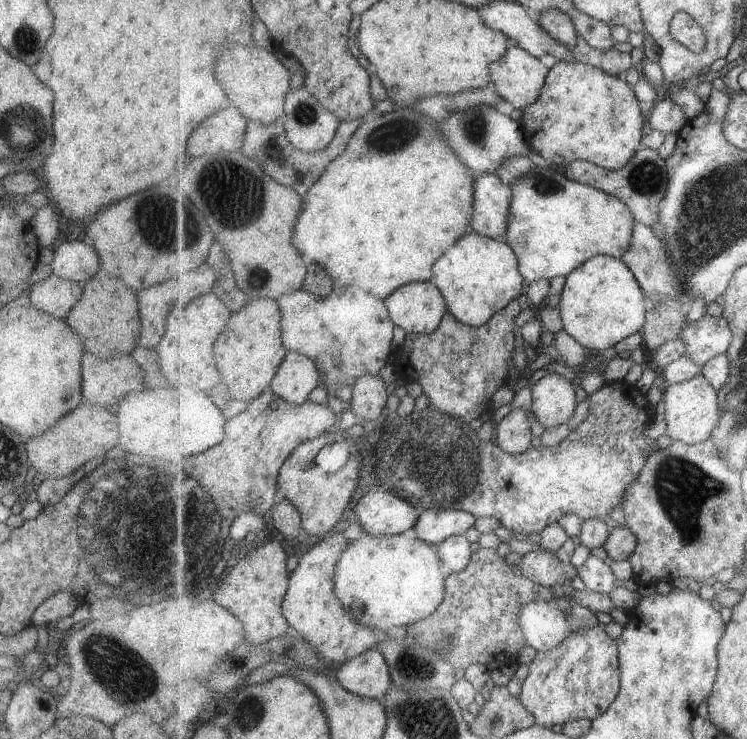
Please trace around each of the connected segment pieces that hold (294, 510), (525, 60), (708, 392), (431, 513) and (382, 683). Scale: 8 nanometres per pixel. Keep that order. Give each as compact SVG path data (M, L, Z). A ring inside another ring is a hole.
M280 498L270 513L273 524L280 533L289 541L289 544L295 548L299 540L301 528L304 528L302 514L299 509L287 498Z
M519 46L511 47L501 60L491 66L492 82L500 97L520 110L524 110L530 104L533 104L541 96L543 87L546 86L549 71L550 68L547 68L539 60L539 57L533 56Z
M704 374L682 383L670 384L662 402L668 422L667 436L690 445L709 439L722 420L723 408L718 391Z
M428 508L424 509L412 533L439 546L450 536L465 535L476 526L478 519L472 512L463 509Z
M377 647L348 660L333 672L347 690L368 699L381 701L393 690L390 664Z

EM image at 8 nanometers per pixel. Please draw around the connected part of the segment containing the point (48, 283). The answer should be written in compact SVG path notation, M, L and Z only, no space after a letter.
M51 273L32 284L28 297L37 310L65 320L69 309L81 298L81 295L82 284L60 279Z

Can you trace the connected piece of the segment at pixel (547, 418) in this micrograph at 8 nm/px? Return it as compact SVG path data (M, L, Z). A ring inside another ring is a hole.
M549 373L530 386L530 409L545 429L567 424L569 418L575 414L577 398L573 387L574 382L569 382L556 373Z

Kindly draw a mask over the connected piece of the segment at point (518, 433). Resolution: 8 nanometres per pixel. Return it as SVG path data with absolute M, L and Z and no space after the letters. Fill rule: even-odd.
M513 409L494 426L494 439L505 451L514 455L523 454L536 444L531 435L531 419L527 410Z

